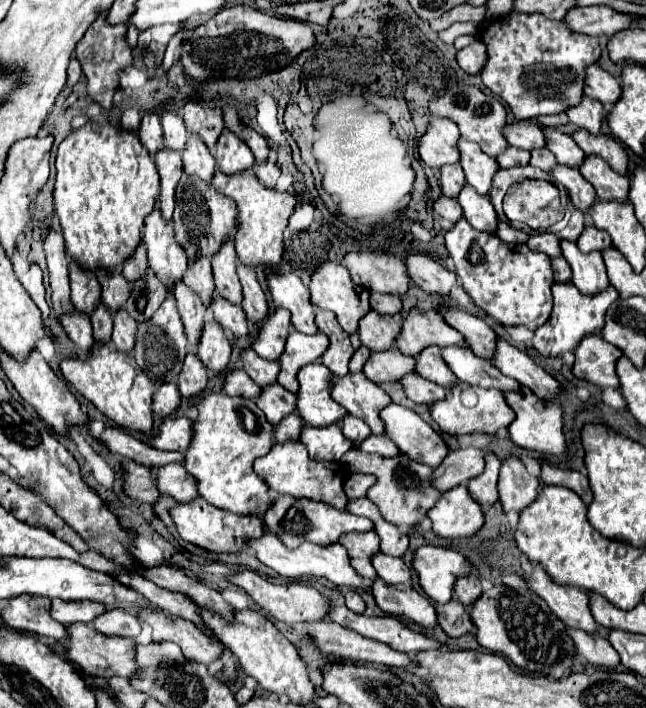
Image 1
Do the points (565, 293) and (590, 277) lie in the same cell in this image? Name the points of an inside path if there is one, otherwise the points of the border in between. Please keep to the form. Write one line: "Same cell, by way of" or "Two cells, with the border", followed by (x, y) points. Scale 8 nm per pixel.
Two cells, with the border (571, 282), (579, 289), (579, 292), (581, 292), (581, 294), (587, 296), (597, 295), (601, 292), (607, 291), (610, 285)

